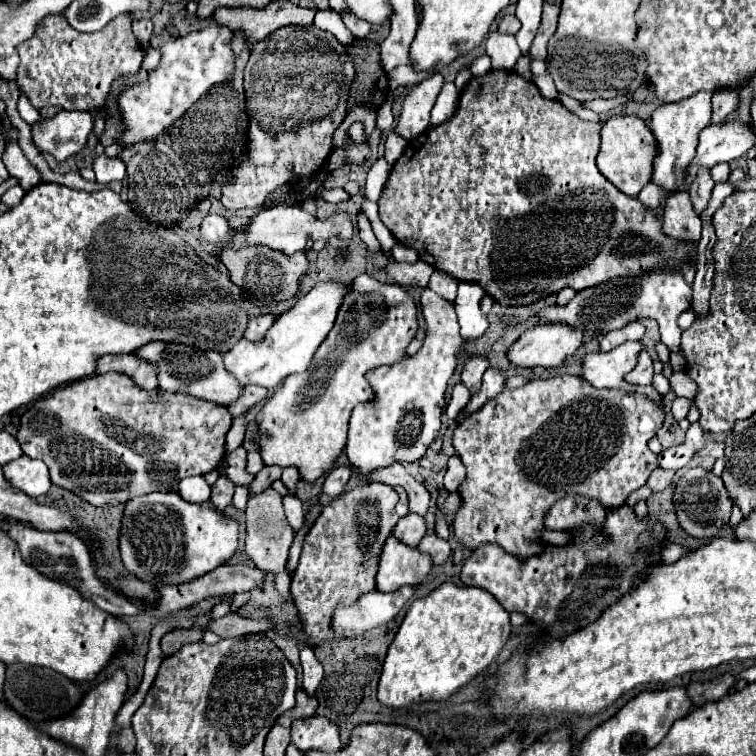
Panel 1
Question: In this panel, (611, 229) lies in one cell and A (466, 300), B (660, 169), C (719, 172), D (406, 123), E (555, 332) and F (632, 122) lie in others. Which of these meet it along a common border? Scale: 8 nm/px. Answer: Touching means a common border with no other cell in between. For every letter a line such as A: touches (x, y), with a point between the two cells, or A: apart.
A: touches (474, 282)
B: apart
C: apart
D: touches (420, 133)
E: apart
F: touches (602, 173)

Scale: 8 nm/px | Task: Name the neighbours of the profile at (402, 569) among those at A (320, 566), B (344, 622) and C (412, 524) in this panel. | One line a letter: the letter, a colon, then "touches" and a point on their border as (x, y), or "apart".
A: touches (379, 562)
B: touches (396, 590)
C: touches (403, 542)

